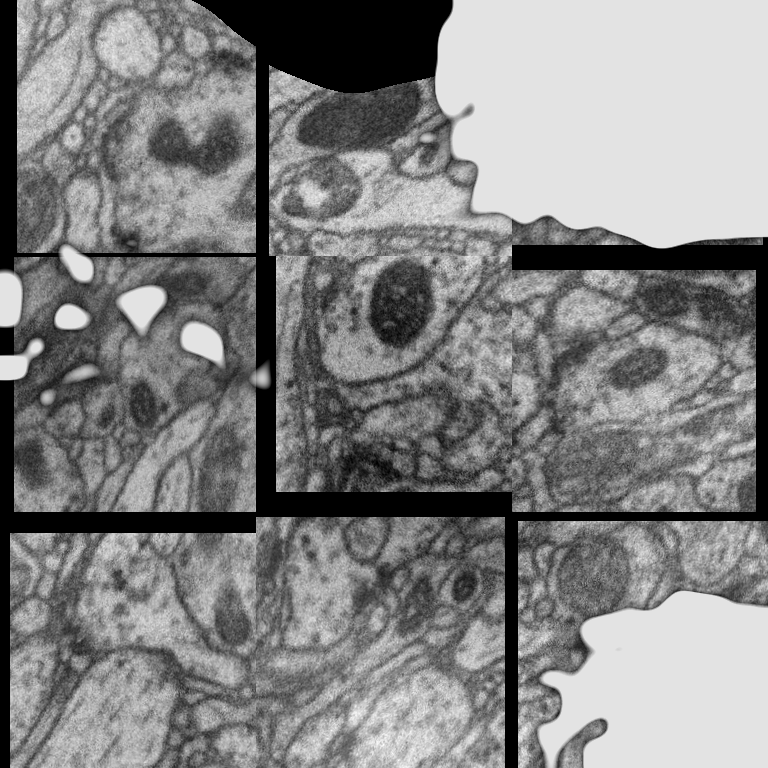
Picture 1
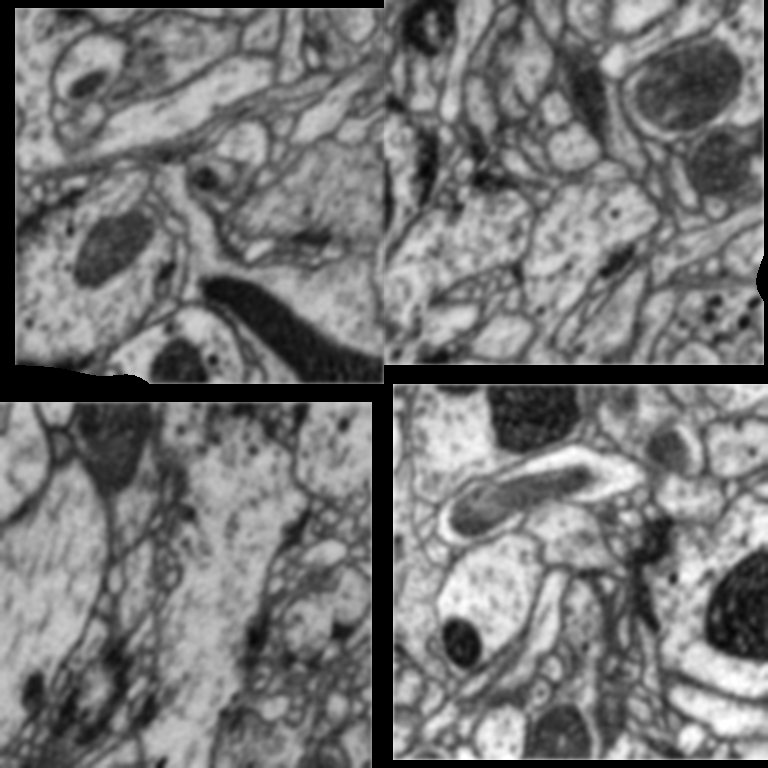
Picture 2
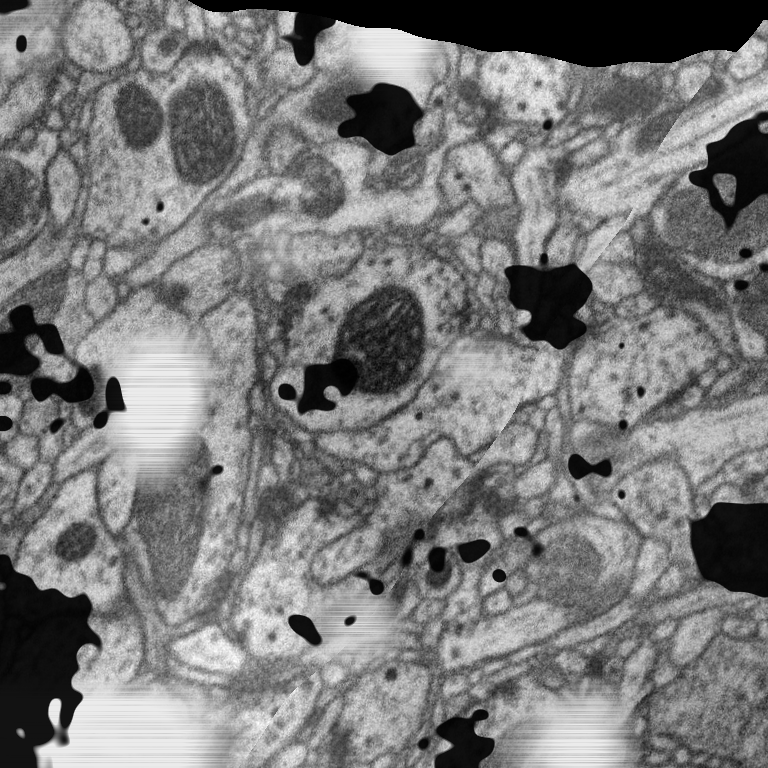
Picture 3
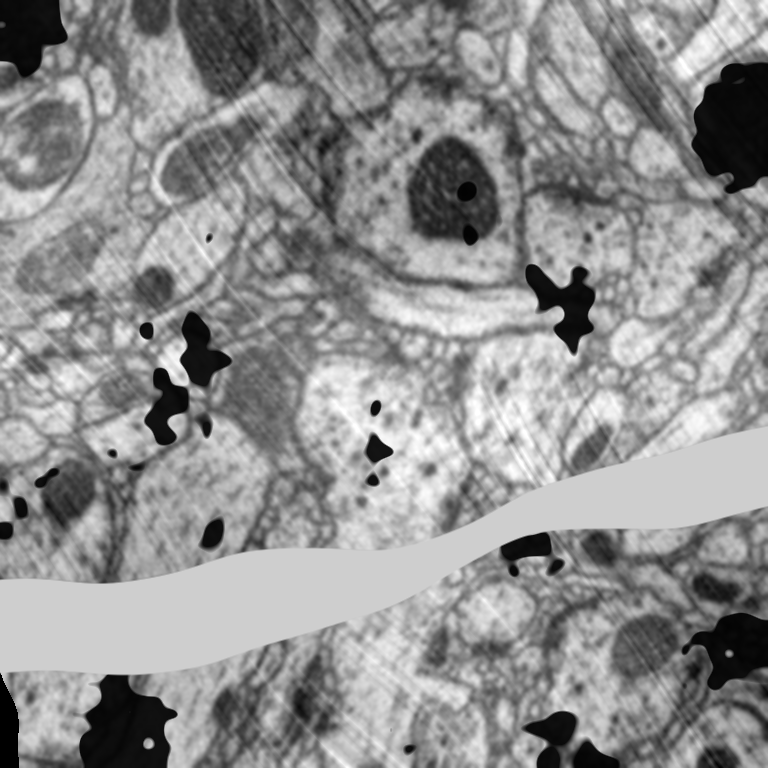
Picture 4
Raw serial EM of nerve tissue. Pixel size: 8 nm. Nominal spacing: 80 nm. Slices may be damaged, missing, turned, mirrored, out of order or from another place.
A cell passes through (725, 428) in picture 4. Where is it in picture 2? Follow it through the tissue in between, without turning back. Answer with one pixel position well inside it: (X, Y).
(357, 447)

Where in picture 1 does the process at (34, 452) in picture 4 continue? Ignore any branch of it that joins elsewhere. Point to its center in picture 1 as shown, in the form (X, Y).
(30, 617)

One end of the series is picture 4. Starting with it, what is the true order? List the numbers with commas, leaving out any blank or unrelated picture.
4, 2, 3, 1

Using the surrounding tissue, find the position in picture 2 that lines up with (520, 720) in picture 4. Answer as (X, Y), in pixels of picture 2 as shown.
(353, 703)

